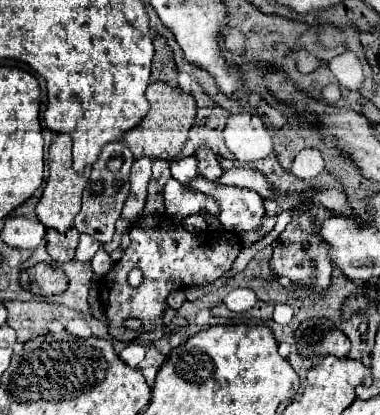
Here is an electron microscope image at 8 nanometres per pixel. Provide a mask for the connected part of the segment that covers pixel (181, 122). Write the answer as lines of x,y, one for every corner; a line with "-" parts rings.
164,81
150,83
146,95
150,99
150,111
146,113
142,123
138,123
134,129
124,133
124,143
130,147
134,157
146,155
150,159
162,157
166,161
174,161
174,159
180,157
180,149
182,149
182,145
186,141
188,129
194,123
196,101
194,101
194,97
190,93
184,93
180,87
172,87
172,85
164,83

